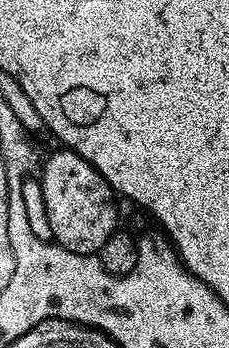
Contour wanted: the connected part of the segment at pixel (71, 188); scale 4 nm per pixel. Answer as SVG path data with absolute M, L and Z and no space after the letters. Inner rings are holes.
M65 146L57 150L59 152L47 158L40 173L44 206L48 206L48 222L52 222L54 240L79 256L97 253L116 230L110 224L110 208L116 203L116 193L83 156Z

